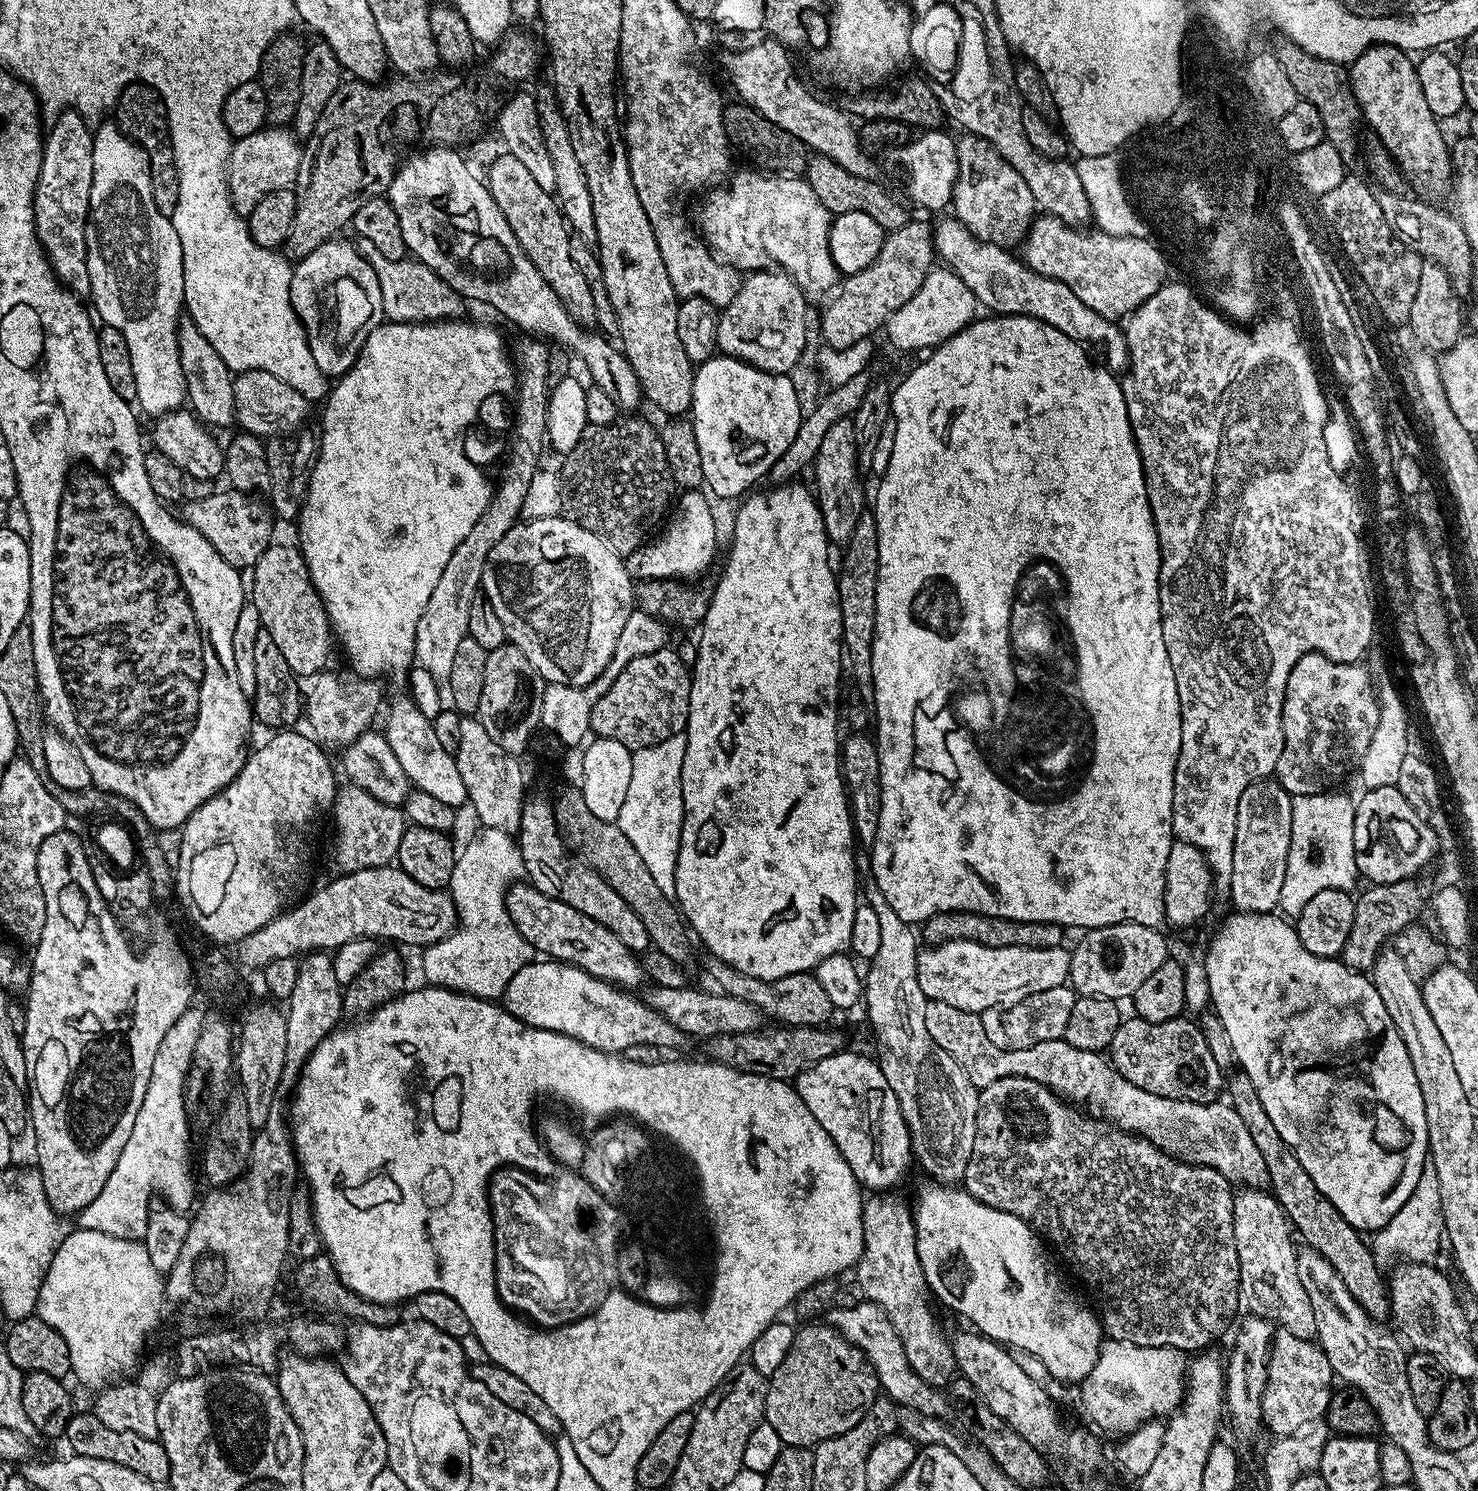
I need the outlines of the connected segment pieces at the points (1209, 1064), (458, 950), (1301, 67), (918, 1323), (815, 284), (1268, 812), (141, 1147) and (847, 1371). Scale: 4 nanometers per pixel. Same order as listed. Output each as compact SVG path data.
M1181 1018L1170 1022L1131 1019L1121 1019L1112 1039L1110 1063L1119 1076L1162 1098L1199 1104L1214 1104L1221 1099L1226 1088L1226 1076L1218 1062L1214 1062L1214 1054L1210 1054L1204 1031L1195 1019Z
M482 826L478 830L466 846L461 847L448 887L449 896L455 903L458 925L452 934L423 949L424 976L433 987L449 988L480 1000L495 1001L503 997L514 974L535 959L536 951L518 933L507 906L508 889L525 877L519 841L511 833L493 827Z
M1287 42L1281 43L1281 48L1275 49L1278 62L1282 62L1282 70L1286 70L1286 75L1290 77L1290 83L1293 84L1294 90L1302 100L1310 102L1310 106L1315 106L1318 115L1322 117L1322 126L1324 127L1324 139L1327 143L1334 146L1334 150L1338 150L1338 154L1342 154L1345 165L1352 166L1358 160L1358 140L1356 144L1356 135L1362 129L1362 117L1360 115L1360 107L1356 101L1356 95L1352 93L1352 85L1350 83L1350 72L1345 65L1335 64L1326 58L1318 58L1314 54L1310 54L1306 50L1302 50L1296 44Z
M872 1194L864 1201L862 1210L862 1230L864 1231L864 1249L860 1261L856 1263L854 1275L856 1284L860 1287L860 1296L877 1304L890 1318L894 1330L900 1333L904 1342L906 1358L910 1366L931 1388L943 1389L953 1379L957 1371L956 1359L952 1353L952 1345L947 1339L936 1333L936 1324L932 1321L932 1308L928 1305L930 1291L924 1280L924 1271L916 1253L916 1221L913 1209L904 1200L892 1196L896 1194Z
M740 172L729 182L728 188L713 187L704 200L699 231L717 257L737 262L736 260L746 259L751 248L761 248L776 263L773 265L777 269L791 276L792 281L804 291L805 297L827 297L837 287L842 276L834 266L832 251L828 245L830 214L807 179L796 174L771 175L767 176L764 172Z
M1275 778L1255 780L1238 798L1232 863L1232 908L1238 912L1272 912L1286 879L1291 842L1292 796Z
M189 1010L166 1030L158 1054L154 1054L154 1070L150 1070L150 1086L146 1086L146 1098L142 1098L142 1110L134 1118L134 1130L102 1194L78 1213L79 1227L110 1234L114 1238L143 1241L147 1232L149 1205L154 1200L152 1191L160 1187L169 1201L188 1192L188 1112L184 1109L184 1088L188 1084L188 1072L192 1069L194 1048L198 1046L198 1034L205 1017L196 1010Z
M808 1322L795 1329L793 1344L778 1370L768 1377L768 1393L764 1403L764 1420L778 1430L778 1438L786 1446L812 1448L826 1438L846 1434L872 1409L872 1404L881 1395L882 1389L868 1359L846 1338L836 1333L835 1328L824 1322Z

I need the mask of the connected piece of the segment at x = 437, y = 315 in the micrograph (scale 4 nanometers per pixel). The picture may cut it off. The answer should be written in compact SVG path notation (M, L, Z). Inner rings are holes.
M358 238L357 248L378 276L382 288L382 304L385 319L391 323L435 323L437 320L454 320L465 315L464 297L458 295L445 280L431 268L415 258L390 259L382 256L371 241Z

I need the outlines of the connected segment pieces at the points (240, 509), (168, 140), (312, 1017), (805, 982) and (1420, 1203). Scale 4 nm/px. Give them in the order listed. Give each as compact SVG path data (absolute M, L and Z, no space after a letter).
M216 490L204 500L194 500L183 505L183 519L202 529L208 541L218 550L218 554L230 566L241 570L251 569L253 564L262 558L262 554L267 550L269 544L273 543L272 520L274 513L267 503L264 504L256 494L238 492L235 490Z
M127 84L114 109L115 123L125 136L131 138L142 150L146 150L150 162L150 174L154 186L154 206L166 213L173 213L178 206L178 174L176 159L172 153L172 137L168 134L168 112L159 94L148 84Z
M317 950L299 961L300 973L294 982L294 990L286 1001L286 1062L281 1085L292 1086L304 1071L308 1057L319 1044L341 1023L343 998L342 986L334 974L332 956L327 951Z
M708 958L704 968L712 975L712 980L717 989L725 996L733 996L742 1002L750 1002L765 1017L772 1022L779 1022L784 1026L793 1028L819 1028L827 1025L828 1020L834 1015L834 1009L826 990L816 981L812 972L799 972L790 974L786 978L777 980L763 980L762 978L750 978L743 976L734 966L715 958Z
M1429 1162L1424 1165L1422 1178L1418 1178L1418 1186L1414 1186L1414 1194L1410 1194L1410 1198L1406 1198L1406 1202L1402 1202L1402 1210L1398 1210L1398 1214L1394 1214L1394 1218L1390 1218L1390 1222L1386 1222L1386 1226L1375 1233L1370 1247L1380 1258L1384 1258L1384 1256L1404 1256L1400 1258L1407 1258L1414 1264L1427 1264L1435 1261L1435 1256L1440 1252L1440 1240L1442 1244L1445 1236L1442 1193L1438 1186L1438 1170L1434 1170L1434 1166Z

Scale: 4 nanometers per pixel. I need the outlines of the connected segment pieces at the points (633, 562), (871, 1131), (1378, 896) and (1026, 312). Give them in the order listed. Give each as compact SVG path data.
M684 490L679 493L674 504L674 515L667 521L668 529L657 540L649 539L643 548L634 550L626 557L629 576L637 581L692 582L695 576L702 575L711 566L716 554L716 516L702 493L700 490Z
M845 1050L807 1068L796 1077L794 1087L822 1130L834 1138L856 1181L865 1189L872 1188L868 1190L895 1189L892 1187L907 1174L908 1167L913 1167L914 1157L898 1098L879 1063Z
M1413 878L1393 884L1368 886L1361 896L1355 897L1354 926L1350 926L1350 938L1346 938L1346 946L1339 954L1339 959L1344 961L1346 967L1355 972L1371 969L1385 945L1411 925L1408 923L1423 910L1424 899L1428 896L1427 890L1418 881Z
M949 218L934 228L934 252L939 259L940 256L944 259L941 261L952 269L955 276L962 278L962 282L966 282L966 286L970 286L977 301L983 307L985 304L989 313L1002 316L1029 316L1046 322L1050 326L1054 326L1054 330L1062 330L1062 334L1066 334L1080 344L1085 346L1093 344L1104 355L1102 364L1109 372L1120 374L1127 369L1128 343L1124 337L1124 328L1115 320L1102 318L1102 314L1098 314L1098 310L1090 310L1090 306L1086 306L1086 302L1082 302L1082 298L1078 298L1078 294L1074 294L1074 290L1070 290L1070 286L1066 286L1060 280L1046 278L1046 274L1038 274L1028 264L1025 264L1019 255L1011 256L1008 253L1011 251L1007 247L980 240L977 236L970 234L970 230L965 224L955 218Z

